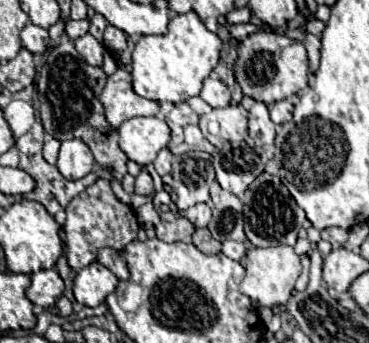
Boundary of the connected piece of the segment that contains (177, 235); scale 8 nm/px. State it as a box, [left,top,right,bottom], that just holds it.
[156,217,195,241]

